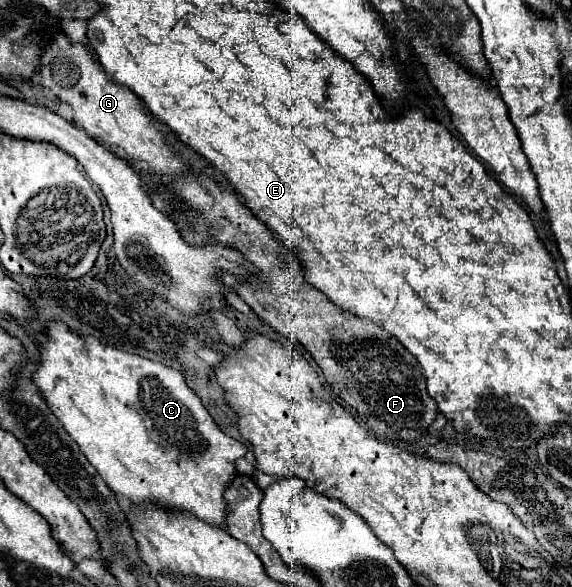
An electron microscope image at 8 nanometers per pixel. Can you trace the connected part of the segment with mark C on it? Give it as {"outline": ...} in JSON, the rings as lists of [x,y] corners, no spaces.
{"outline":[[[49,322],[47,328],[45,328],[45,338],[41,338],[37,346],[39,346],[39,358],[41,360],[39,360],[37,370],[33,372],[33,384],[37,386],[39,394],[45,398],[51,414],[61,422],[65,432],[69,432],[69,436],[77,442],[77,446],[85,454],[85,458],[91,462],[93,468],[97,468],[97,472],[101,474],[101,478],[105,478],[107,486],[113,492],[123,494],[133,502],[155,502],[159,506],[175,506],[177,510],[191,512],[191,514],[195,514],[197,518],[201,518],[205,522],[213,522],[213,526],[225,526],[227,510],[225,510],[223,492],[229,486],[229,482],[233,480],[233,476],[237,476],[237,470],[235,470],[235,464],[233,464],[235,458],[245,456],[247,446],[243,442],[239,442],[239,440],[229,438],[227,434],[223,434],[217,428],[217,424],[213,422],[209,412],[203,408],[199,396],[185,384],[185,380],[183,380],[179,370],[167,368],[167,366],[163,366],[159,362],[151,362],[147,358],[141,358],[141,356],[135,356],[135,354],[129,354],[129,352],[121,352],[121,350],[117,350],[113,346],[103,344],[101,340],[97,340],[93,336],[79,336],[69,326],[65,326],[63,322]]]}

